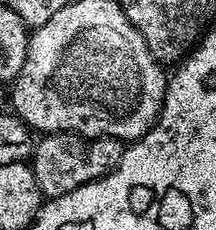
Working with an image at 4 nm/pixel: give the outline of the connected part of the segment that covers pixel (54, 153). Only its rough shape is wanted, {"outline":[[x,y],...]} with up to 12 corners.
{"outline":[[44,134],[30,165],[41,195],[66,196],[112,173],[114,138]]}

